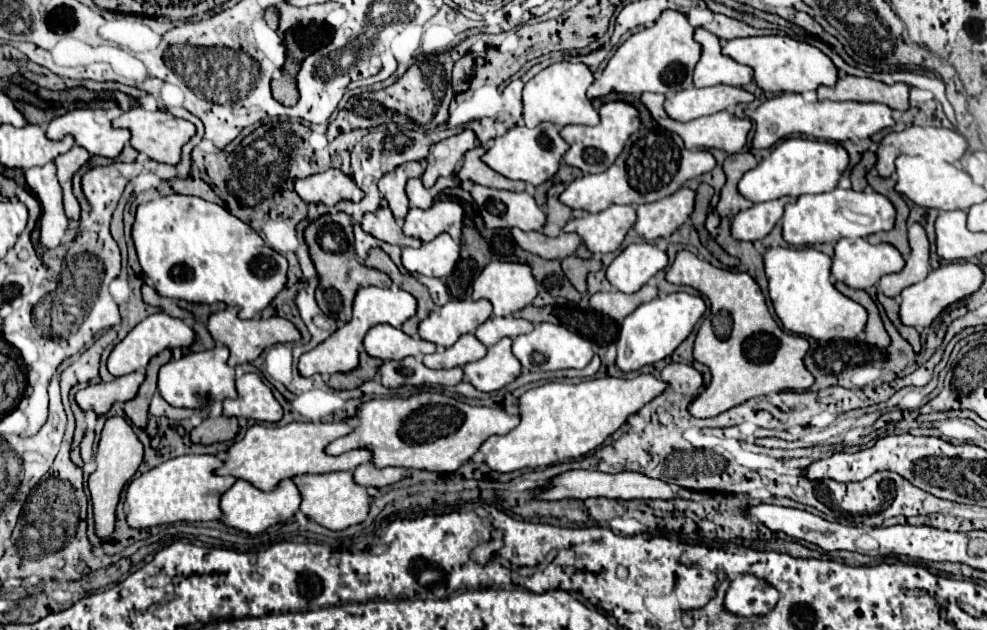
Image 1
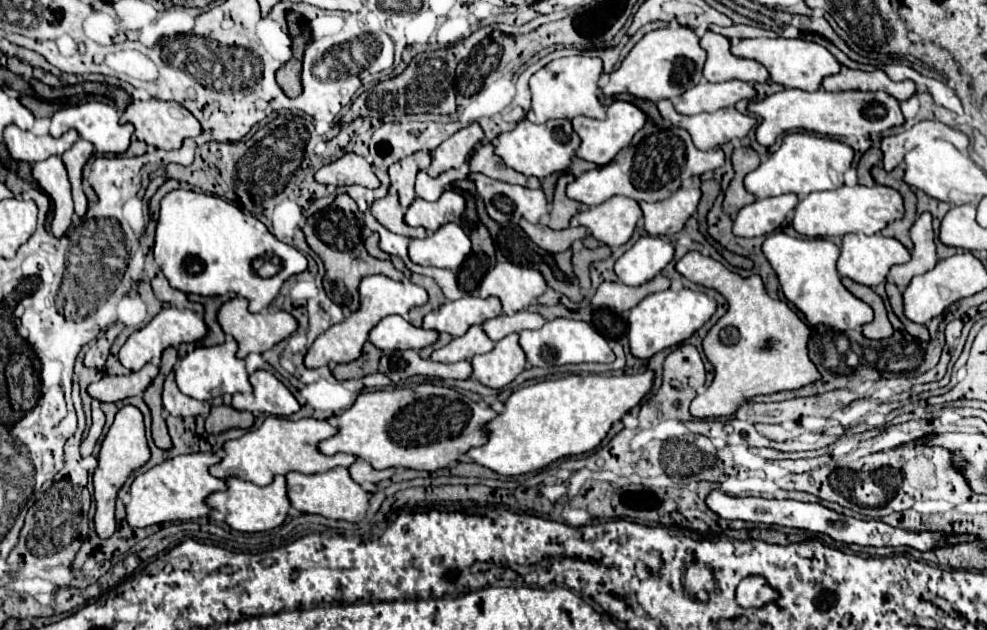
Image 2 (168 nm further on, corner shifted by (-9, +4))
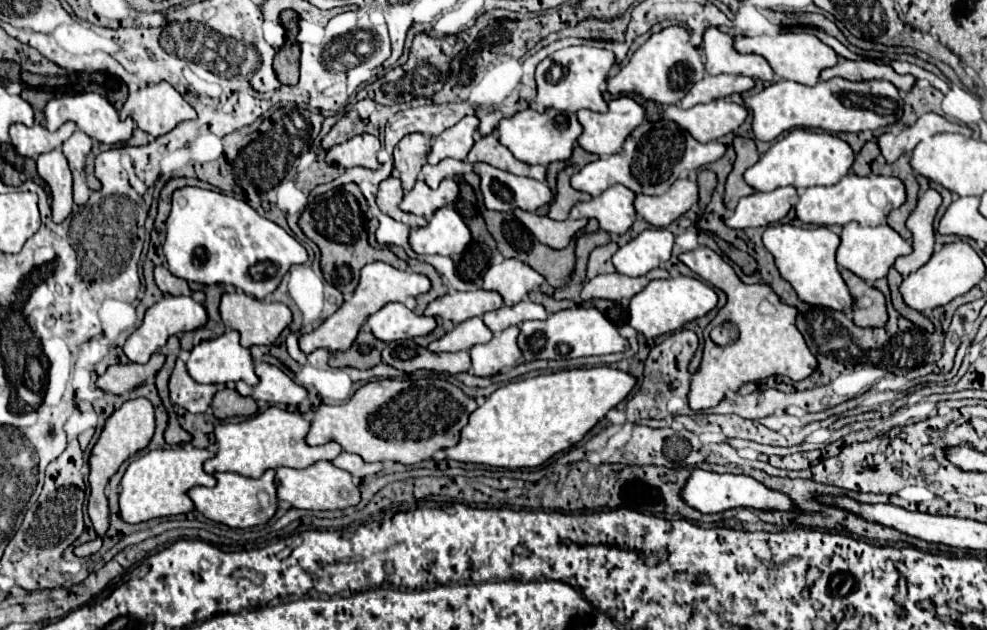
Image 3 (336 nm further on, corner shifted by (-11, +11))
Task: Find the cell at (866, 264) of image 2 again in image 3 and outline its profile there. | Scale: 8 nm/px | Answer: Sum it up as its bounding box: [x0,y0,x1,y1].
[837,222,911,282]

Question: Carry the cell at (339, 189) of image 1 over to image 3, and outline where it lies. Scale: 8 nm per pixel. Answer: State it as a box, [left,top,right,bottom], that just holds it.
[327,134,381,170]

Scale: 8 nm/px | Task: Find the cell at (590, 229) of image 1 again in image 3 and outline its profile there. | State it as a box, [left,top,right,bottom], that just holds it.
[571,184,635,234]

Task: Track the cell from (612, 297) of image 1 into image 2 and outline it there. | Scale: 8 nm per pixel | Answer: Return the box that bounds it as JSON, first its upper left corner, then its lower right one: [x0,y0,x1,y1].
[591,275,669,315]

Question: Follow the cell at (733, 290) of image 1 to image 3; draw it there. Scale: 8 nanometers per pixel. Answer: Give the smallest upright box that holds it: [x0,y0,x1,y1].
[679,246,817,412]

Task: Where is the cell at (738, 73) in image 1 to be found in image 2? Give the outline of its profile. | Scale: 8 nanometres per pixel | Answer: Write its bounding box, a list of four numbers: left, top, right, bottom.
[701,31,769,83]

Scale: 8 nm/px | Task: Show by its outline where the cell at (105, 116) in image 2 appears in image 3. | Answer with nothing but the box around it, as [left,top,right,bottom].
[45,94,135,144]

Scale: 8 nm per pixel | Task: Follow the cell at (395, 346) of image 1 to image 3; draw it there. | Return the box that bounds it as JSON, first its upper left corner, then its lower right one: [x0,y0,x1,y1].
[367,302,435,342]

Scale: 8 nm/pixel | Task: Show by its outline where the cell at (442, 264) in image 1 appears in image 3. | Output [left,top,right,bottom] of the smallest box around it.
[409,208,471,254]

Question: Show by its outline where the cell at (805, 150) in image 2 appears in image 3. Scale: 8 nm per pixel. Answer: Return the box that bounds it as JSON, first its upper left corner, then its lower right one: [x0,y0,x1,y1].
[745,128,855,192]

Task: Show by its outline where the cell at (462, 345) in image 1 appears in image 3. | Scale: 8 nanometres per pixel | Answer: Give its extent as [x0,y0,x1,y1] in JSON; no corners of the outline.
[427,318,491,352]

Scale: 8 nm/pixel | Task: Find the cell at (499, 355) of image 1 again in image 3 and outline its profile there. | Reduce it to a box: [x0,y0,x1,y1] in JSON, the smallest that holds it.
[469,326,519,376]

